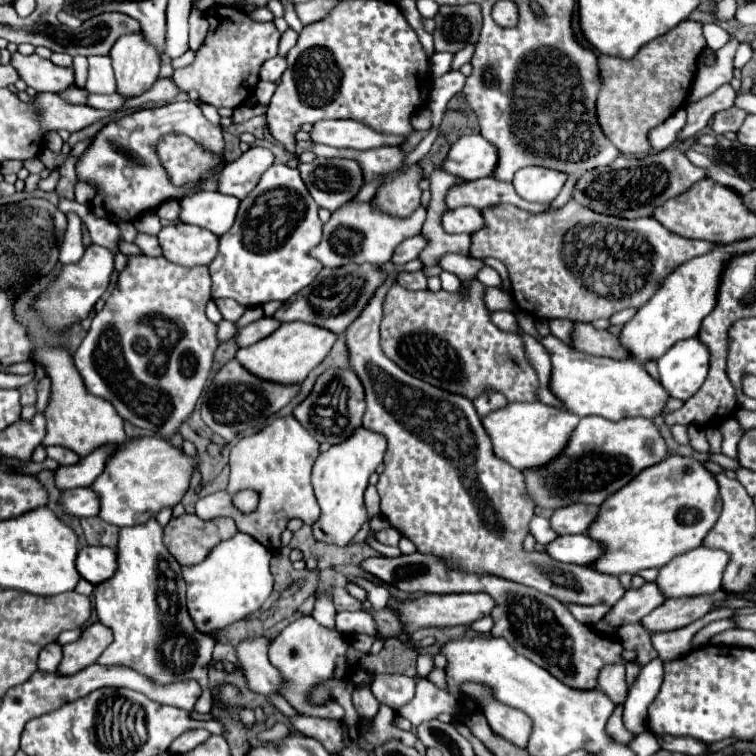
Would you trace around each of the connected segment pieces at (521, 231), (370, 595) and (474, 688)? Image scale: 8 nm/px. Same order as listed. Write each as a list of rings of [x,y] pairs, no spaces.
[[[569,200],[563,208],[549,208],[547,212],[541,214],[531,214],[531,212],[523,212],[521,208],[515,208],[511,204],[495,204],[491,208],[481,210],[483,214],[483,228],[475,234],[471,234],[471,256],[473,258],[485,258],[485,256],[493,256],[497,260],[501,260],[507,266],[509,272],[509,280],[511,280],[511,294],[513,300],[517,302],[517,306],[531,314],[533,318],[545,318],[545,320],[553,320],[553,318],[567,318],[571,322],[593,322],[597,318],[611,318],[615,312],[625,310],[625,308],[635,308],[639,310],[643,304],[647,304],[647,300],[661,288],[663,280],[667,278],[667,274],[673,272],[673,268],[679,268],[681,264],[689,262],[695,256],[703,256],[707,252],[711,252],[715,248],[715,244],[705,242],[705,240],[689,240],[683,236],[675,236],[673,232],[669,232],[663,224],[659,224],[655,218],[635,218],[635,220],[627,220],[627,218],[615,218],[615,216],[603,216],[599,212],[591,212],[589,208],[583,208],[581,204],[575,204],[575,200]]]
[[[353,580],[353,582],[359,584],[359,586],[363,586],[367,590],[367,600],[371,602],[371,610],[373,612],[379,612],[379,610],[383,610],[387,606],[389,592],[383,586],[375,586],[375,584],[365,582],[365,580]]]
[[[469,682],[469,684],[463,684],[463,692],[477,696],[481,702],[485,702],[483,712],[485,712],[485,718],[495,734],[503,736],[505,740],[513,742],[519,748],[527,746],[527,740],[531,734],[531,720],[523,712],[493,700],[487,686]]]

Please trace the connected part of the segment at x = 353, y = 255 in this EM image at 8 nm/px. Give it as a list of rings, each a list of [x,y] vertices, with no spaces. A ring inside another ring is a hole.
[[[347,202],[337,208],[329,222],[323,224],[323,240],[311,248],[311,256],[317,258],[327,268],[339,268],[343,264],[383,264],[391,260],[393,250],[407,238],[421,232],[425,224],[425,208],[417,208],[411,218],[391,218],[375,208],[369,202]]]

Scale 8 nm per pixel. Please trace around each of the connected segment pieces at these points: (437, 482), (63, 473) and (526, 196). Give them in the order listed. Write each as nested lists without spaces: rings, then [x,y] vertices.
[[[389,276],[369,300],[367,308],[359,318],[347,328],[347,348],[351,354],[351,368],[359,374],[365,396],[367,410],[363,416],[363,426],[375,432],[385,432],[389,448],[385,454],[385,470],[379,476],[377,490],[381,496],[381,514],[417,546],[423,554],[439,556],[447,566],[463,570],[467,574],[491,574],[523,586],[531,586],[547,596],[561,600],[563,604],[607,604],[613,606],[623,594],[619,578],[595,572],[593,568],[583,568],[575,564],[563,564],[549,558],[543,552],[523,552],[523,538],[527,536],[529,522],[535,514],[535,504],[525,496],[525,482],[521,470],[513,468],[505,460],[497,458],[487,432],[483,430],[481,418],[473,408],[473,402],[465,396],[455,396],[453,392],[443,392],[391,362],[379,346],[379,324],[383,312],[383,300],[387,290],[395,284]]]
[[[109,444],[107,448],[97,448],[95,452],[91,452],[91,456],[81,458],[75,466],[57,468],[55,476],[53,476],[57,490],[71,490],[71,488],[79,488],[79,486],[89,486],[103,472],[103,466],[105,466],[107,458],[111,456],[113,448],[115,448],[115,444]]]
[[[527,166],[515,174],[513,186],[515,192],[527,202],[551,204],[557,198],[559,190],[563,188],[565,180],[567,174],[563,172],[541,168],[541,166]]]

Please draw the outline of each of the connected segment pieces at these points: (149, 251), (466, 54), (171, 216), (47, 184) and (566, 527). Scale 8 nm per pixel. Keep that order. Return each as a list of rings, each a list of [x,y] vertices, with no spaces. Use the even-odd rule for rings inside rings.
[[[139,234],[135,244],[147,254],[147,256],[163,256],[163,250],[161,250],[161,244],[159,244],[159,238],[157,236],[149,236],[149,234]]]
[[[469,44],[467,48],[463,48],[463,50],[459,50],[459,52],[455,54],[455,60],[453,60],[453,66],[451,66],[451,68],[461,68],[463,64],[467,64],[467,62],[471,60],[471,56],[473,56],[473,52],[475,52],[473,48],[475,48],[475,46],[473,46],[473,44]]]
[[[167,200],[156,210],[160,219],[179,221],[180,205],[178,200]]]
[[[56,168],[47,178],[42,178],[39,181],[38,188],[46,192],[54,191],[59,182],[59,178],[59,168]]]
[[[573,504],[567,508],[559,508],[551,516],[551,528],[557,534],[585,534],[597,510],[599,510],[597,506],[587,504]]]

